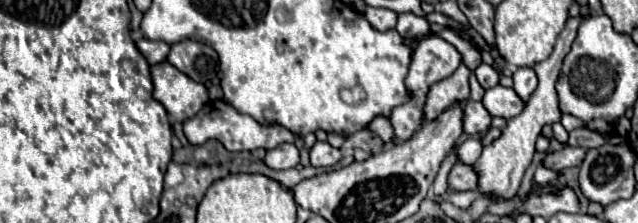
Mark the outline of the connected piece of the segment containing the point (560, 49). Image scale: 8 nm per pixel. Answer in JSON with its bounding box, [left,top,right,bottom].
[473,17,581,201]

